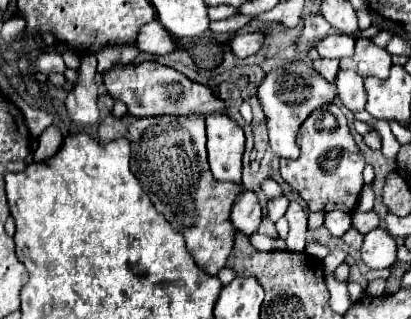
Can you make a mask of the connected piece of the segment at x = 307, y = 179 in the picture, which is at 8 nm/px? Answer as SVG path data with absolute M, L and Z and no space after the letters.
M334 102L314 110L310 118L306 118L298 130L298 146L300 156L294 160L280 160L282 178L300 192L306 200L308 210L312 212L330 212L344 210L352 212L358 204L362 190L362 170L364 170L364 154L358 150L346 116L340 106Z

